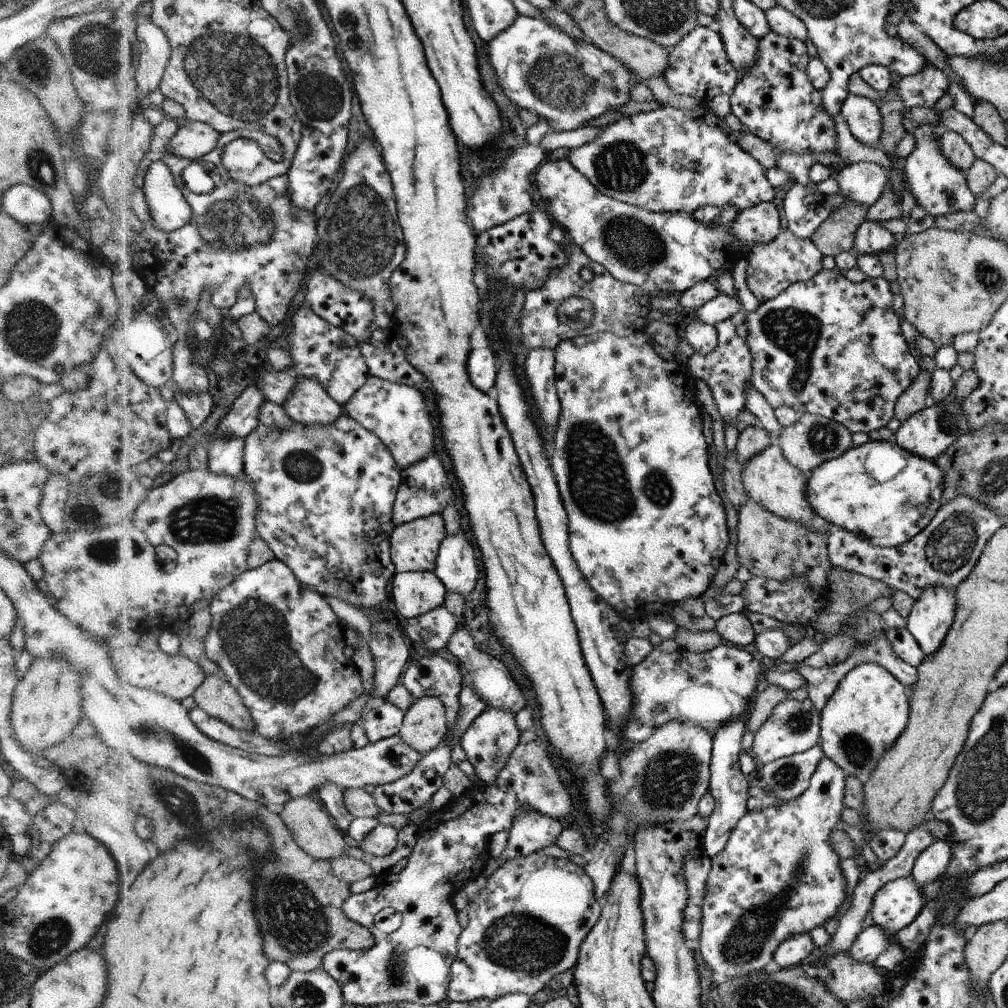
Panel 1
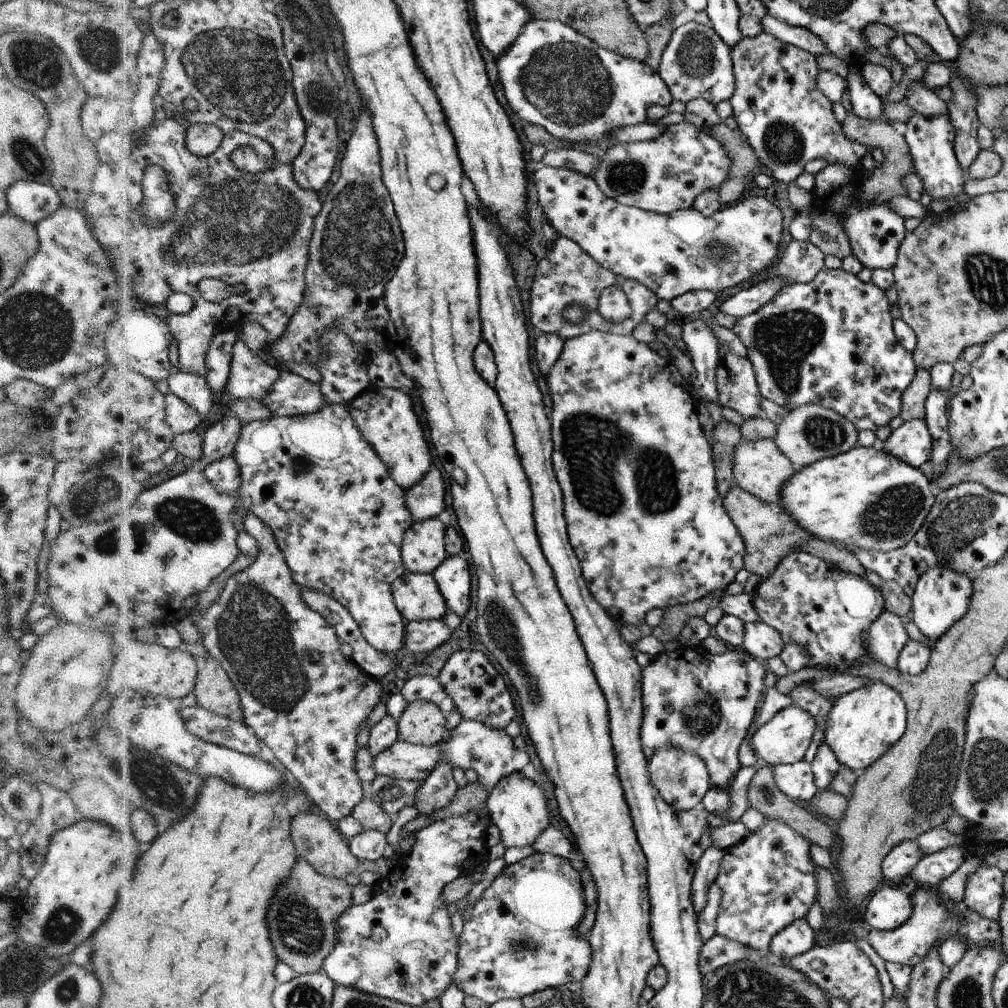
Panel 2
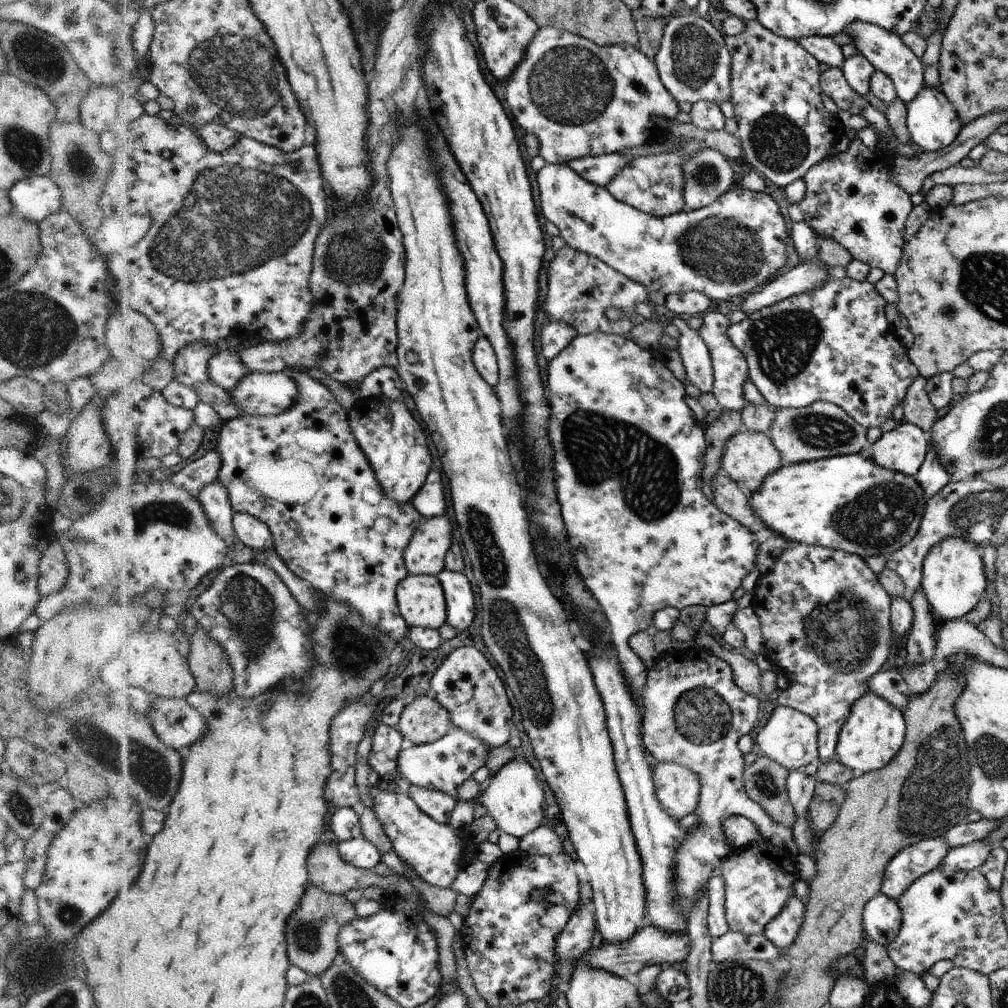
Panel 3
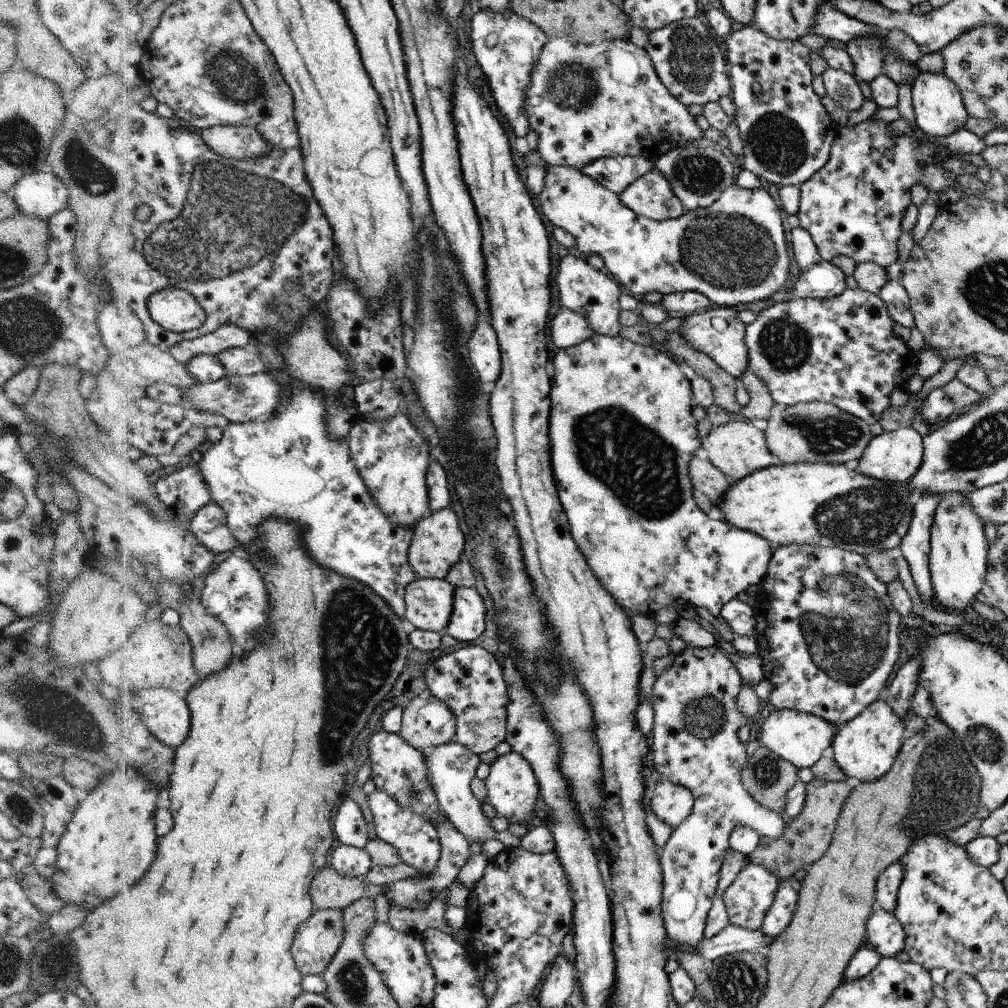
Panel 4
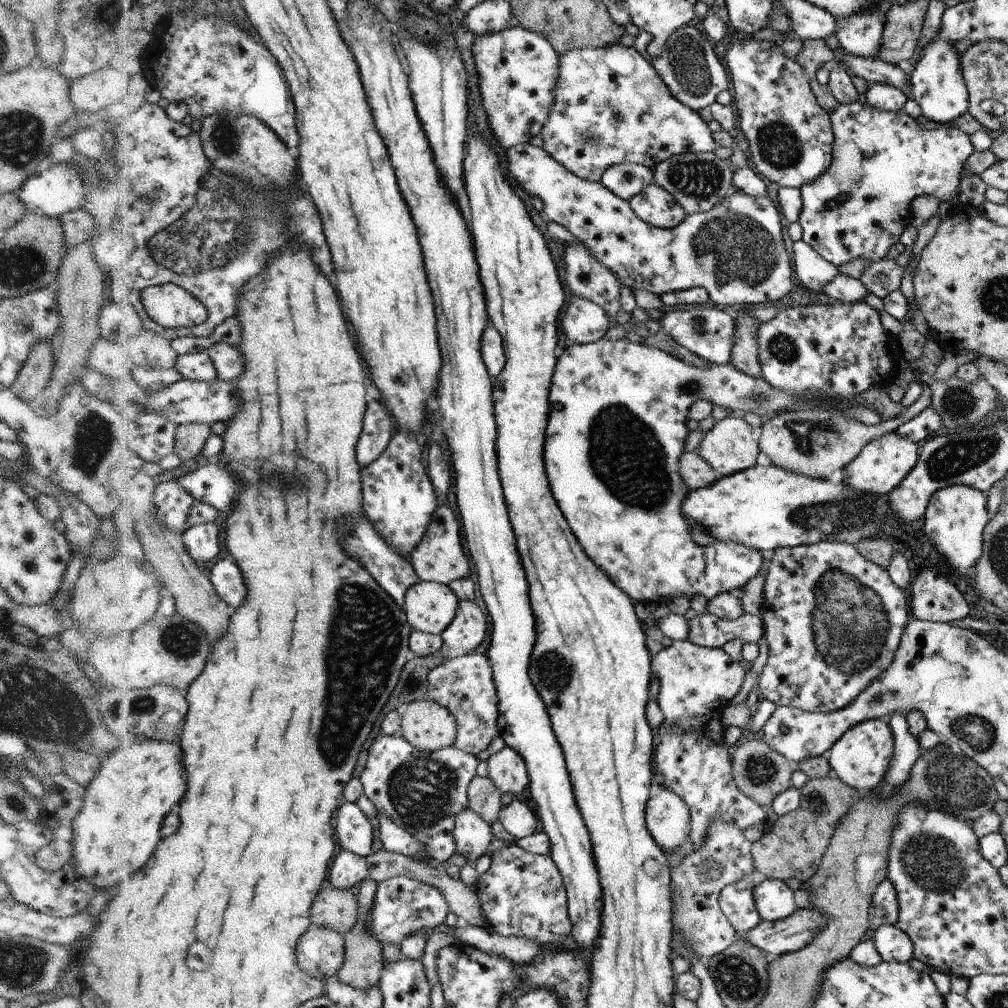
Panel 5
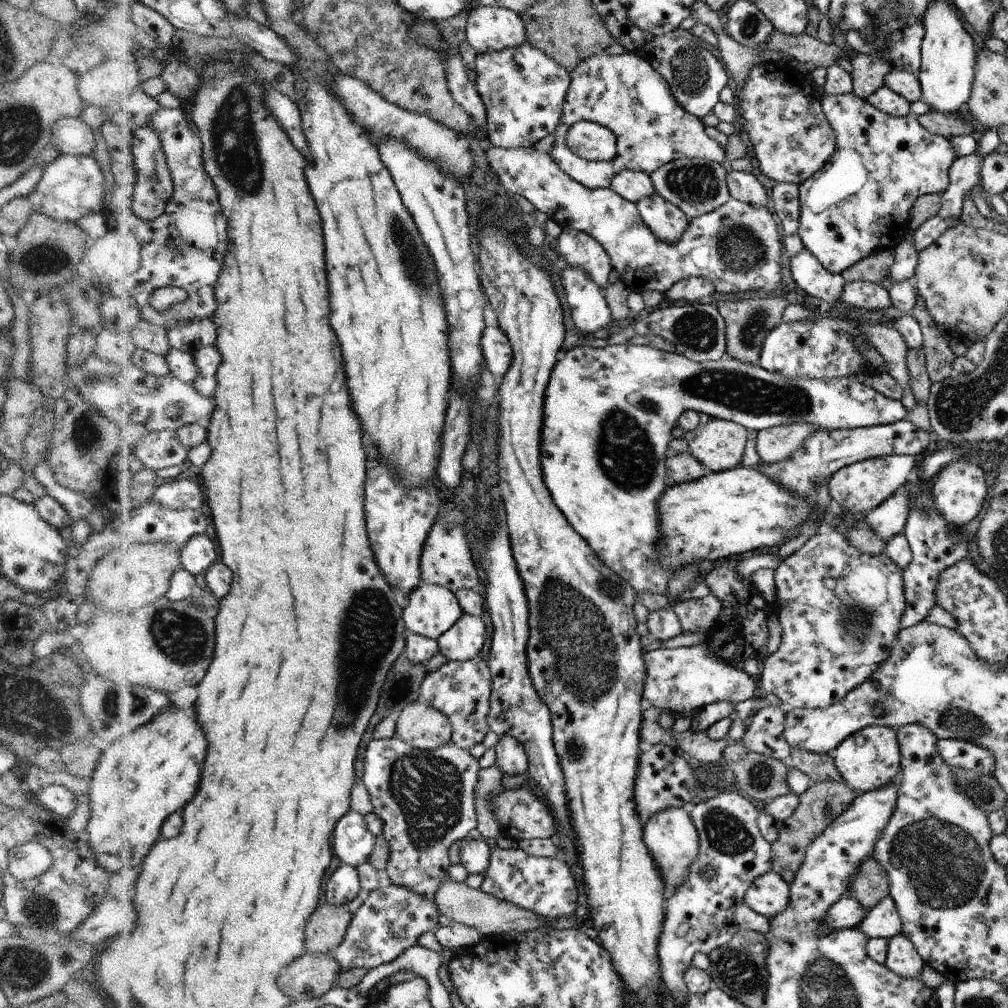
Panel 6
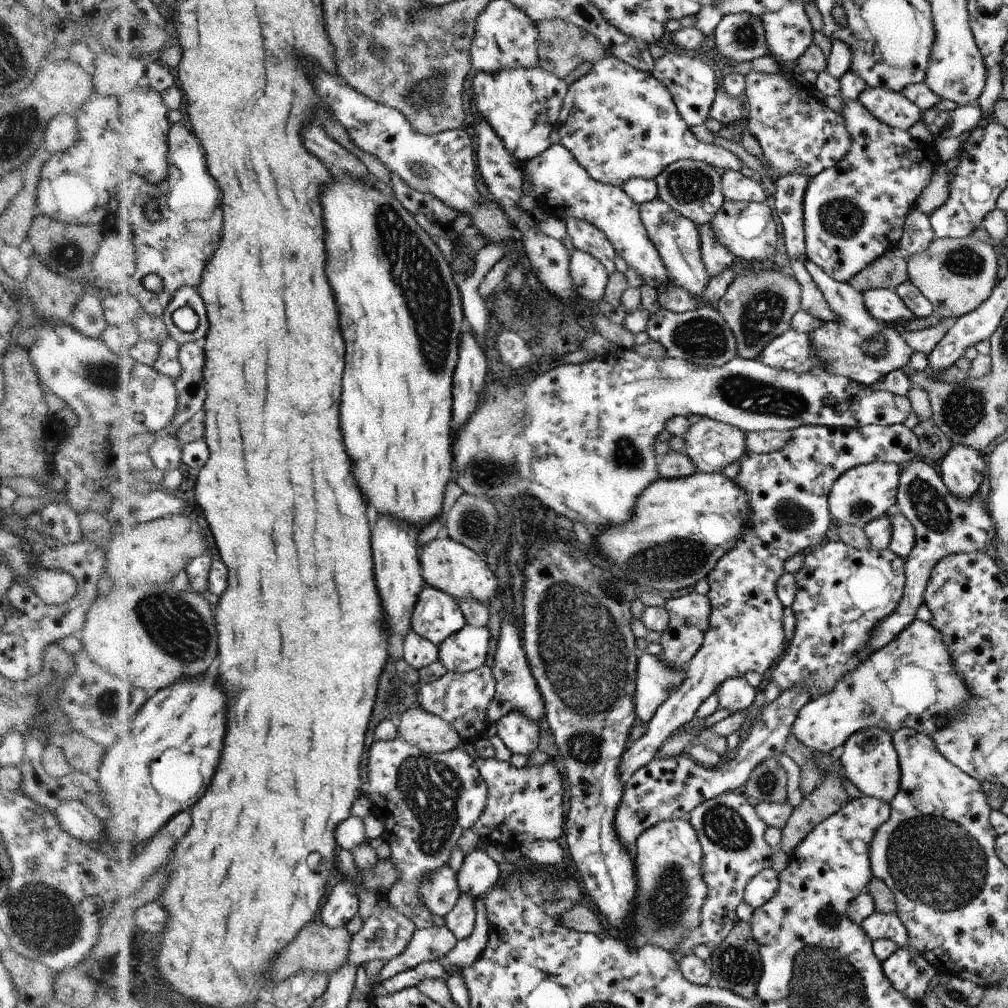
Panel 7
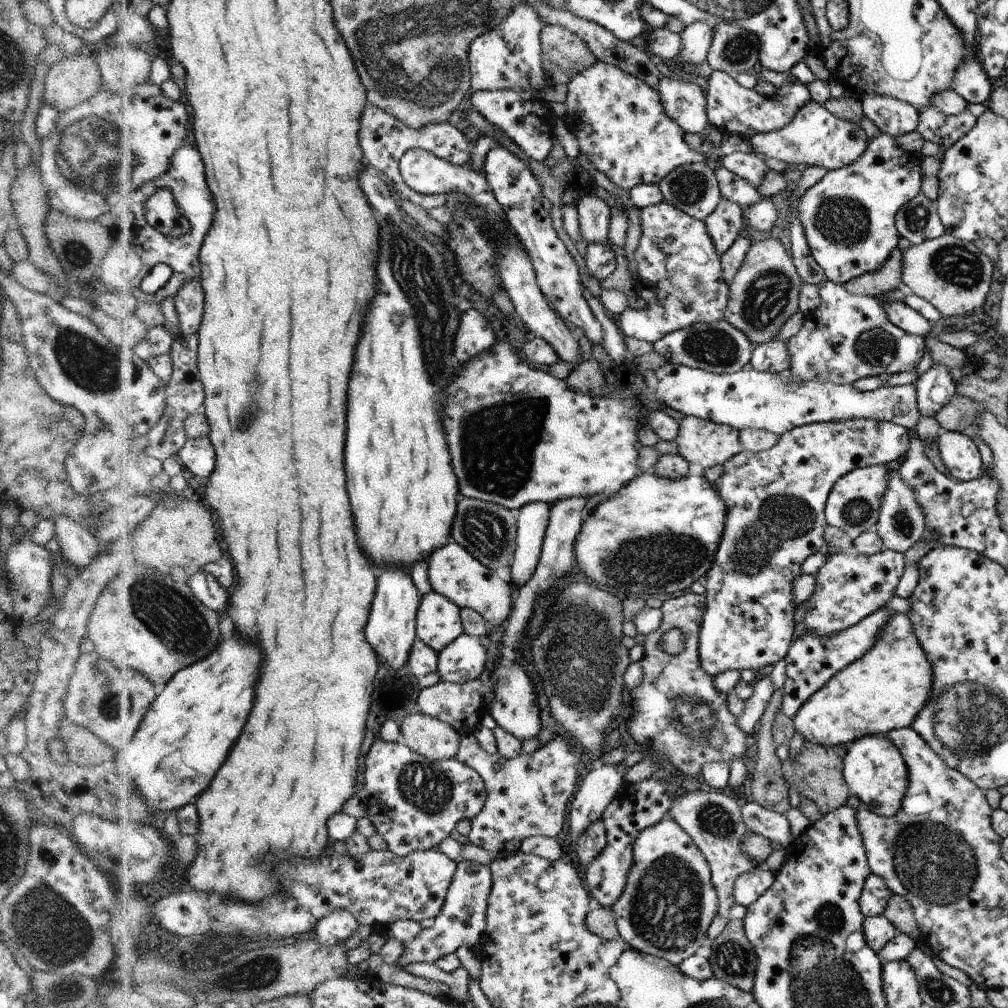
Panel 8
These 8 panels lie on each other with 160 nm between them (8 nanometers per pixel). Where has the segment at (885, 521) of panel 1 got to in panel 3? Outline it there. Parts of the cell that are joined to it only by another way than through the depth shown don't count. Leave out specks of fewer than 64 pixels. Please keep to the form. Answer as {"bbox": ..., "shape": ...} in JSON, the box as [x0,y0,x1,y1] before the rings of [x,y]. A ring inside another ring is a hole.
{"bbox":[751,452,926,557],"shape":[[[865,452],[838,455],[810,462],[782,466],[766,478],[762,489],[751,496],[751,509],[771,532],[794,543],[818,545],[866,556],[887,557],[910,544],[919,532],[926,509],[924,490],[917,480],[876,464]]]}

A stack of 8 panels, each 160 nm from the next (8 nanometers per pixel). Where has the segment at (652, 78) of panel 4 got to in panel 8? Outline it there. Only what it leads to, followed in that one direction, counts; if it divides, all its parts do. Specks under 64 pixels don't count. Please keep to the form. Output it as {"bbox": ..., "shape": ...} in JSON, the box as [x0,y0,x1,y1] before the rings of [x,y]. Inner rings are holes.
{"bbox":[563,60,770,190],"shape":[[[597,60],[590,69],[578,73],[567,86],[568,93],[564,103],[566,114],[563,120],[580,143],[580,155],[586,154],[594,166],[604,172],[616,186],[630,190],[642,183],[658,185],[676,167],[705,162],[707,159],[704,150],[696,152],[684,142],[685,132],[664,110],[659,91],[620,67]],[[754,151],[751,153],[735,152],[724,155],[720,159],[722,167],[726,167],[756,188],[764,182],[764,176],[770,170],[766,161],[757,156]]]}

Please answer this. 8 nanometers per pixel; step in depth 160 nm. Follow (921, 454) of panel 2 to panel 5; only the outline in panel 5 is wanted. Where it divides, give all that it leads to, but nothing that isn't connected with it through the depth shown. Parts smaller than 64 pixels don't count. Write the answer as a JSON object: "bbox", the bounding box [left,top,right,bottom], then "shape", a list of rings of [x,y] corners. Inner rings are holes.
{"bbox":[843,433,921,495],"shape":[[[886,433],[875,441],[870,441],[854,461],[843,468],[844,479],[848,486],[875,495],[888,495],[898,488],[906,476],[919,462],[921,445],[904,438],[898,433]]]}

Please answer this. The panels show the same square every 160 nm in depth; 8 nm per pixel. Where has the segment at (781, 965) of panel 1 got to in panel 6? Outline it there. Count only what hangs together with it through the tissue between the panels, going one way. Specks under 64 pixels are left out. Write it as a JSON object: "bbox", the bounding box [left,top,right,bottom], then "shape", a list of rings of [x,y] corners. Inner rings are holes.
{"bbox":[743,870,790,919],"shape":[[[774,870],[756,878],[743,902],[767,919],[782,913],[790,905],[790,885]]]}

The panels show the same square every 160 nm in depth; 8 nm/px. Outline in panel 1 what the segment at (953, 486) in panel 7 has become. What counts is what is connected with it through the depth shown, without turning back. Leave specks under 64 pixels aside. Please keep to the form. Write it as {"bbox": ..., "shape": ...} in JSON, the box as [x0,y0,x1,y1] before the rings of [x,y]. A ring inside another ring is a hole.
{"bbox":[906,586,957,656],"shape":[[[934,586],[914,602],[906,628],[926,656],[938,653],[943,647],[955,623],[957,609],[955,590],[944,590],[942,586]]]}

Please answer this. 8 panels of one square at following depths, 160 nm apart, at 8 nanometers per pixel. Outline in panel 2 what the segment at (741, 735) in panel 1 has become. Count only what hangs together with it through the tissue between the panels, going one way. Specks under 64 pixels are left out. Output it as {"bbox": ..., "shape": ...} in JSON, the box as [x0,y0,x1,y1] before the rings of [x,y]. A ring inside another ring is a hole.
{"bbox":[692,846,723,918],"shape":[[[713,846],[708,847],[703,855],[698,858],[697,869],[695,870],[694,882],[692,884],[692,900],[695,911],[699,918],[701,910],[707,905],[709,886],[715,883],[719,875],[720,863],[723,857],[723,850]]]}

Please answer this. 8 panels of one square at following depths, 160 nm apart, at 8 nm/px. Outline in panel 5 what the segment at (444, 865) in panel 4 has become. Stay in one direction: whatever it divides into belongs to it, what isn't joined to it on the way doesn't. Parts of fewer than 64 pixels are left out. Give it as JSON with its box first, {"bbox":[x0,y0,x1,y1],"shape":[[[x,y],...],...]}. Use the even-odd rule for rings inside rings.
{"bbox":[367,877,449,944],"shape":[[[394,877],[377,883],[374,902],[368,911],[367,927],[379,942],[401,944],[408,935],[419,931],[430,934],[438,928],[449,913],[449,908],[441,892],[430,885],[412,882],[408,877]]]}

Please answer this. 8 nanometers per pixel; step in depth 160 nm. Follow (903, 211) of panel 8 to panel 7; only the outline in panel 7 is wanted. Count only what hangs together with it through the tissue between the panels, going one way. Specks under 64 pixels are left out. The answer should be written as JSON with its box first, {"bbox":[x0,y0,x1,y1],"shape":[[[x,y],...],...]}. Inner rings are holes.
{"bbox":[900,207,935,259],"shape":[[[918,207],[907,214],[903,237],[900,238],[900,249],[906,259],[913,254],[924,252],[934,240],[935,232],[929,215]]]}

